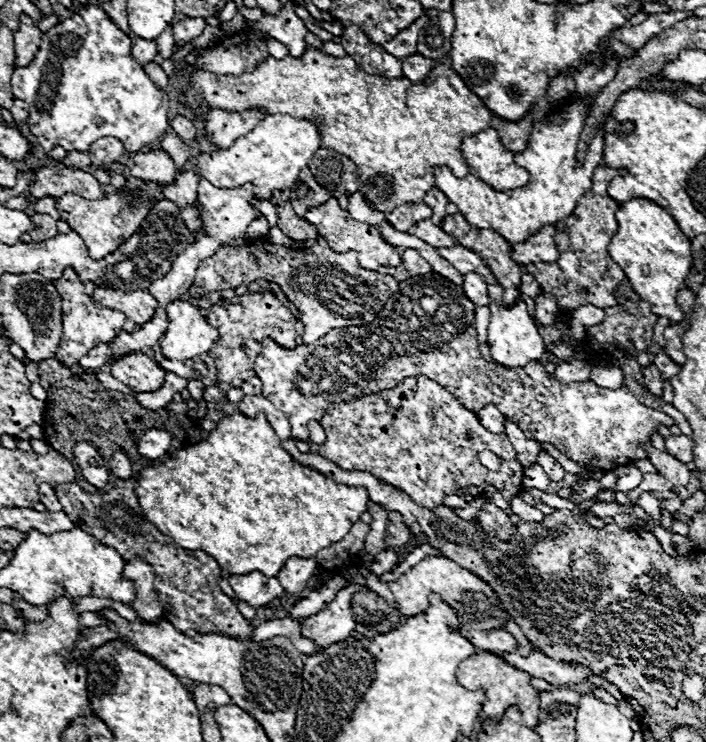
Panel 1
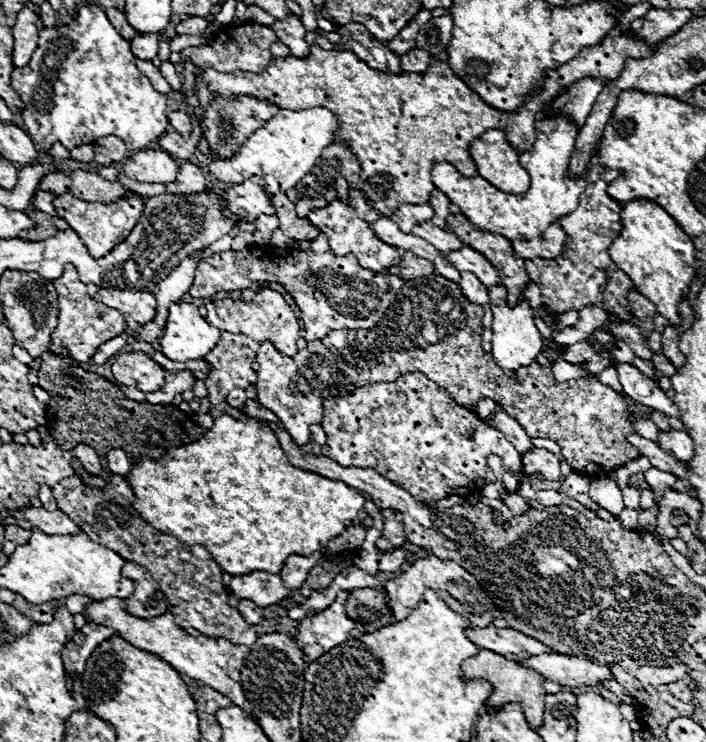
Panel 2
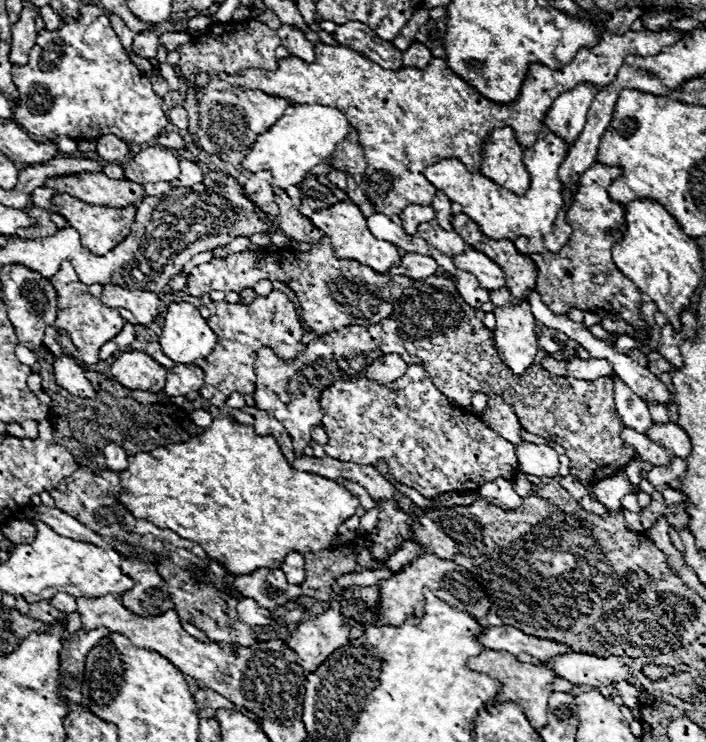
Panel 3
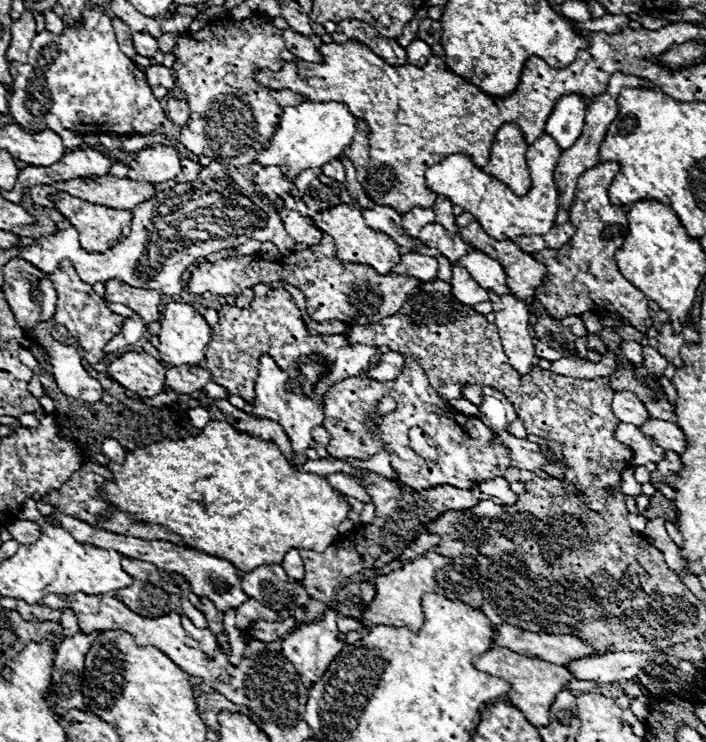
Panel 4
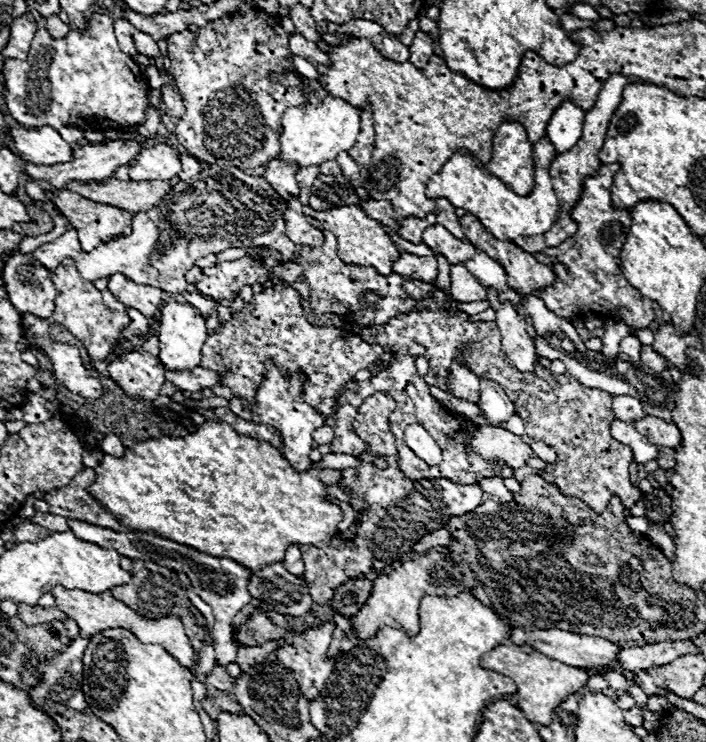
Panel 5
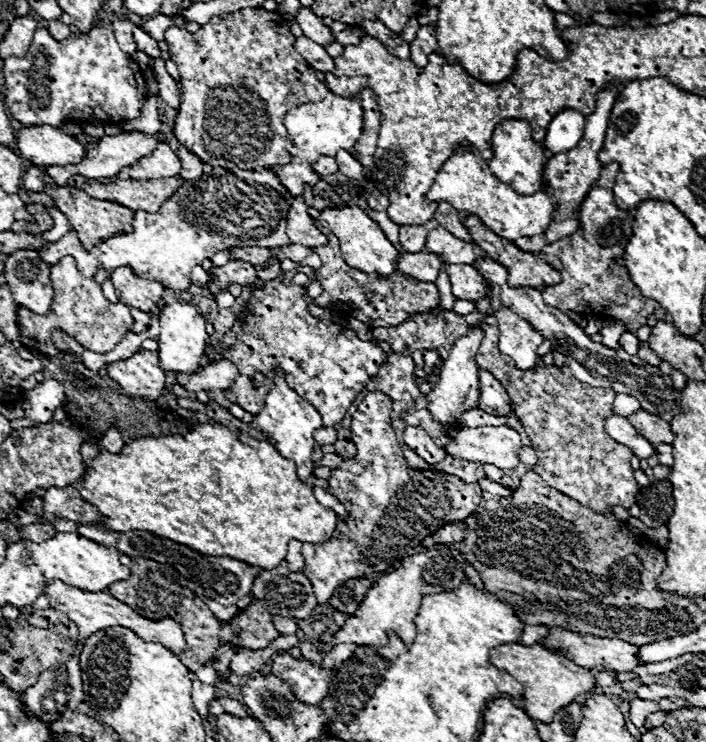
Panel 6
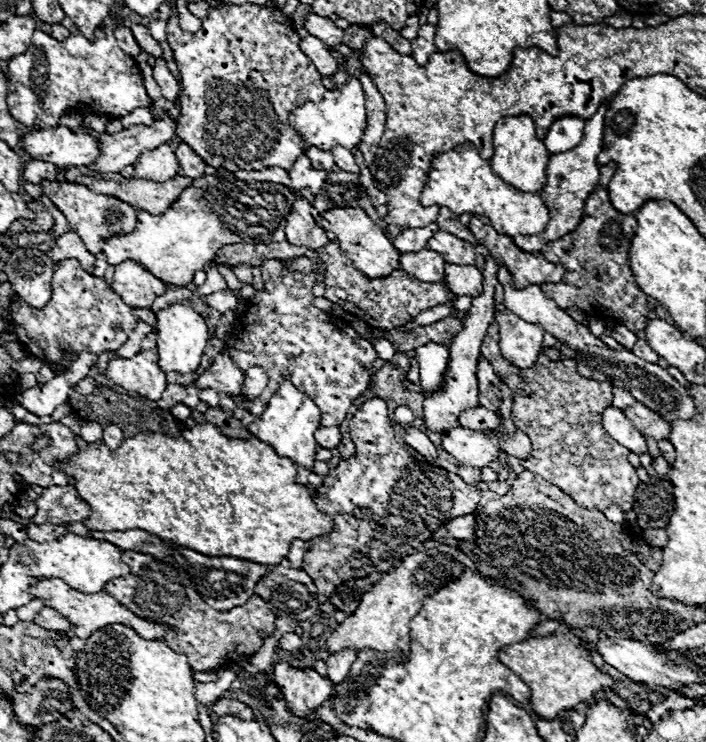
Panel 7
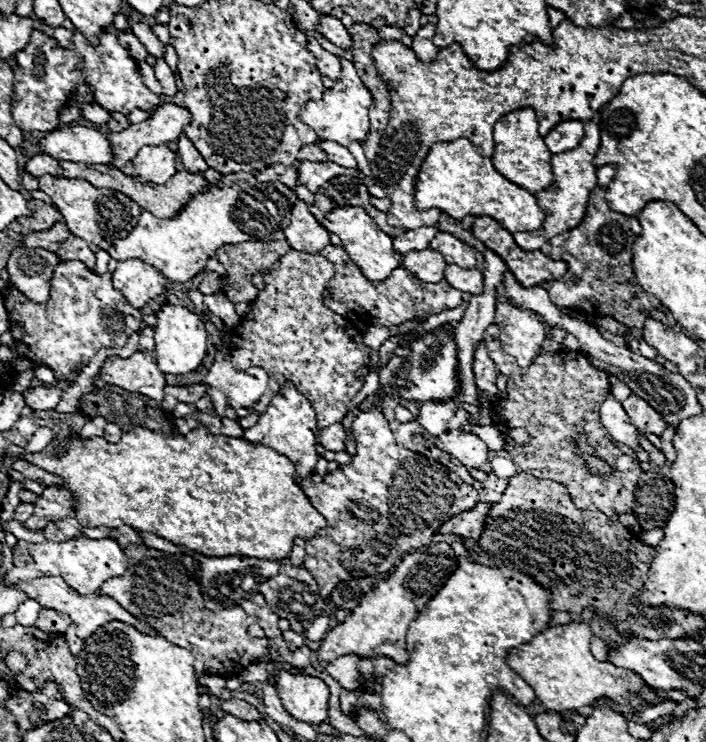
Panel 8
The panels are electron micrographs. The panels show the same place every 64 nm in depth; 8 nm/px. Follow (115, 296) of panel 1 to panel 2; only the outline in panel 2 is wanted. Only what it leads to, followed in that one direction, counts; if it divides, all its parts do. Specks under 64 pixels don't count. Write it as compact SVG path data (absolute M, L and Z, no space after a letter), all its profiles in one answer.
M100 288L94 300L108 304L120 312L128 312L136 322L146 324L156 316L156 296L152 292L140 290L118 290L118 288Z

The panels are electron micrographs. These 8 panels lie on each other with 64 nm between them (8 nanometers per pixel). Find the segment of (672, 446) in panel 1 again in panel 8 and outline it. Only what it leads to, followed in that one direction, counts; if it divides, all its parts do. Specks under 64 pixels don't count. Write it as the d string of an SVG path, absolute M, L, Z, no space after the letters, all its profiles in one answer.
M632 392L624 402L622 402L624 410L628 412L632 424L636 424L636 428L640 432L646 432L646 434L658 434L662 436L662 432L666 430L666 422L662 420L662 416L646 402L642 400L636 392Z

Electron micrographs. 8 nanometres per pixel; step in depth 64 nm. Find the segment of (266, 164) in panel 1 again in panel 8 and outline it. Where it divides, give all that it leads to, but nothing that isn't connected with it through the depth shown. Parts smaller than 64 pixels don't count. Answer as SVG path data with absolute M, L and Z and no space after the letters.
M317 31L304 32L306 32L307 36L316 38L324 49L329 52L334 52L334 54L340 54L342 72L340 72L340 76L338 76L334 88L328 88L328 90L324 92L324 98L322 98L322 100L318 100L318 102L308 102L308 104L304 106L304 110L300 112L300 118L302 118L312 130L316 130L318 140L320 140L320 138L336 140L338 144L344 144L344 146L348 146L352 140L364 140L364 138L368 136L368 132L370 132L368 110L370 110L370 106L374 104L372 92L364 86L362 78L358 76L356 68L352 66L352 62L344 60L344 50L332 44Z

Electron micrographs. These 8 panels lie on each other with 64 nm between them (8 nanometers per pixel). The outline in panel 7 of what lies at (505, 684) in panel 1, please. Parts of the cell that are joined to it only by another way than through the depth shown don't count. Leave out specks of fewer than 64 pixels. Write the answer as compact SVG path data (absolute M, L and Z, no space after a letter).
M568 628L566 632L554 632L546 638L530 638L520 644L512 644L500 650L500 662L520 676L530 688L530 704L534 712L542 718L554 718L560 710L576 708L582 702L592 700L600 690L614 690L622 700L636 702L642 698L644 686L632 680L614 680L592 664L590 654L582 642L582 630Z

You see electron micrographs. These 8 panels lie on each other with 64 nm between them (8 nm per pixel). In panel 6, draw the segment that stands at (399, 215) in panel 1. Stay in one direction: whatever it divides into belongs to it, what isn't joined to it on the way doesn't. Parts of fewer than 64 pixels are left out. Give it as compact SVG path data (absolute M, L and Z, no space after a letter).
M428 220L422 226L400 226L400 244L408 252L418 252L424 250L424 240L428 238L428 232L434 230L438 224L436 220Z

